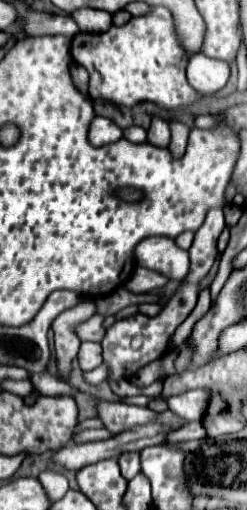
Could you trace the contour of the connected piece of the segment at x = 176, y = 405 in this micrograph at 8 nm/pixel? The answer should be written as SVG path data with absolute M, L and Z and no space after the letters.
M194 389L194 391L186 391L184 395L162 397L162 399L180 417L188 417L188 421L200 421L200 417L204 415L204 409L208 405L208 391Z

